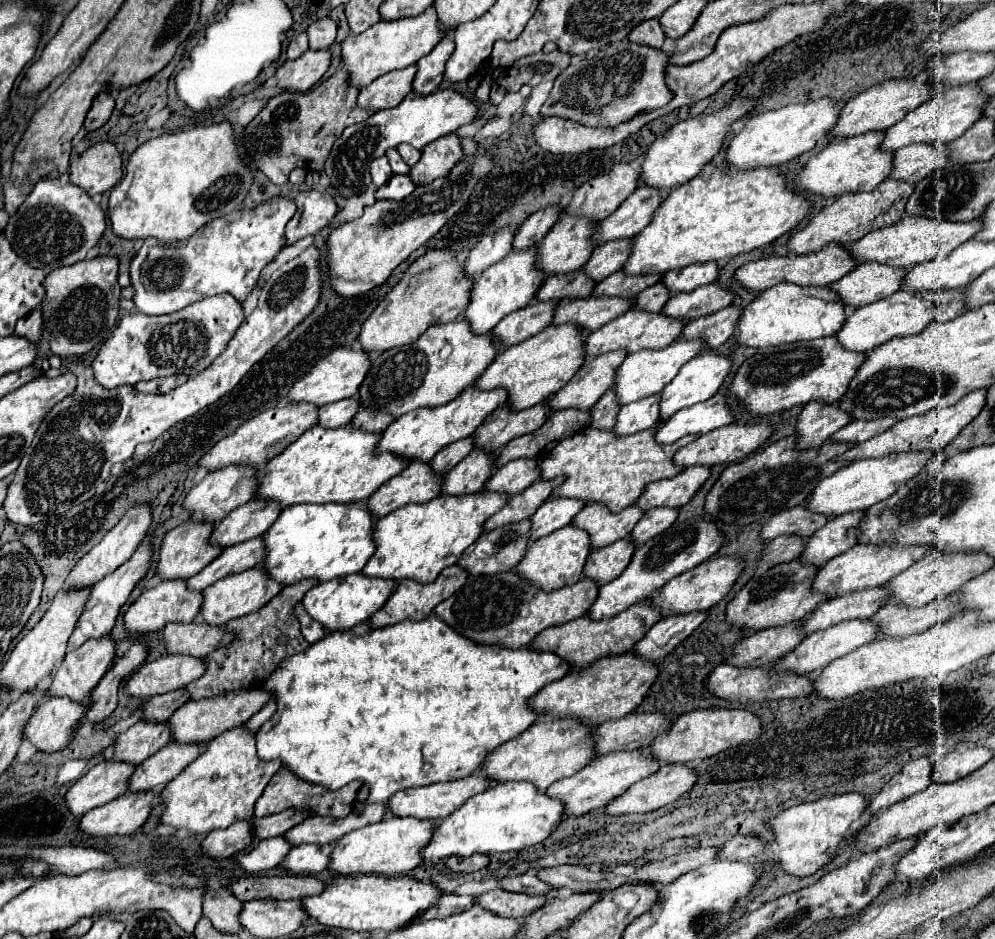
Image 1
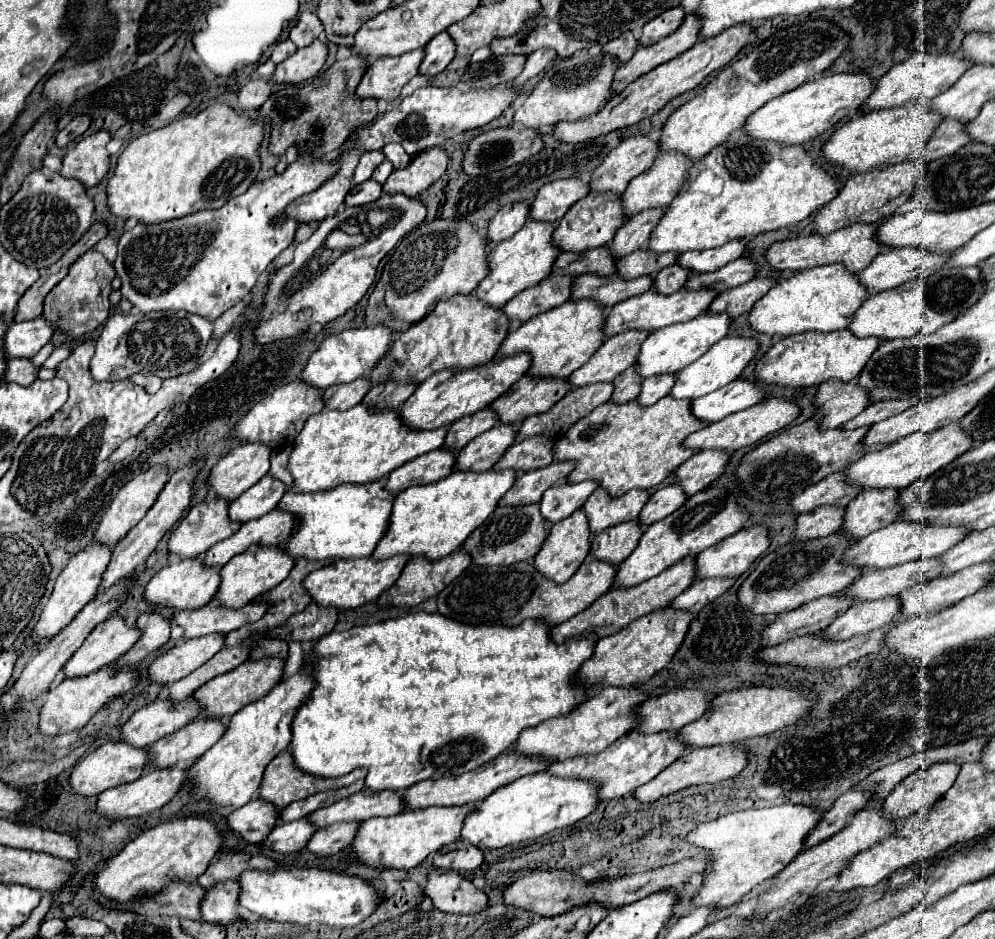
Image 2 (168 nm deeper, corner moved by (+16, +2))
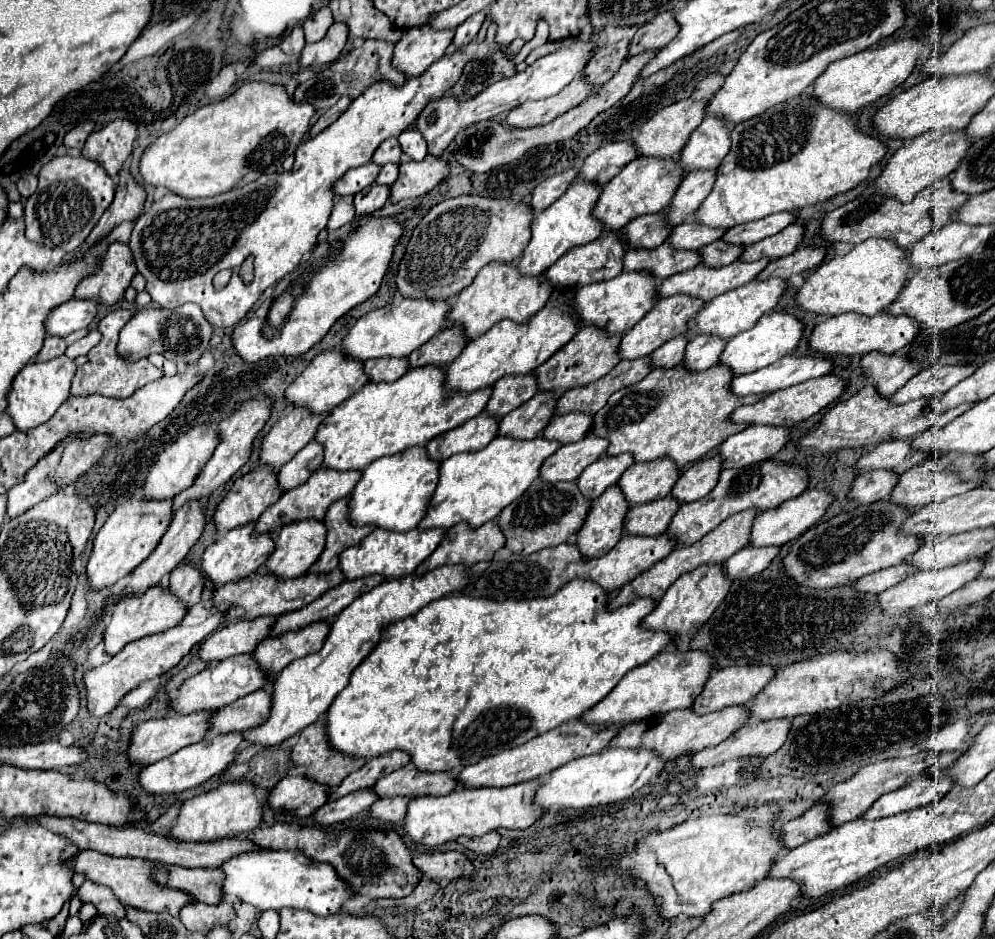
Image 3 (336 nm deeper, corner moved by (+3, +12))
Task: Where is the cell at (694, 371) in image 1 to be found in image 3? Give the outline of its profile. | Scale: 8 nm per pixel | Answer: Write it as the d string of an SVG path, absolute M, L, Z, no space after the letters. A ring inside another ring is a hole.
M771 312L771 314L761 316L759 322L751 330L729 338L719 362L727 364L735 376L749 374L749 372L755 372L759 368L765 368L765 366L789 356L797 348L801 336L803 336L803 322L799 318L795 318L787 312Z

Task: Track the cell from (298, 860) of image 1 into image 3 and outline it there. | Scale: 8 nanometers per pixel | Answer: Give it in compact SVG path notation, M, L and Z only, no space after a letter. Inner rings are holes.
M393 796L393 798L381 798L371 808L369 814L383 820L383 822L399 822L407 814L407 806L413 798L411 796Z

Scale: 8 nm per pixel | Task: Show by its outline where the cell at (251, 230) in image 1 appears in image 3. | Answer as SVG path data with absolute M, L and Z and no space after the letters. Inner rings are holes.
M461 48L433 62L423 74L407 78L403 86L395 86L389 80L381 80L369 86L359 98L353 100L353 104L339 116L339 120L335 120L331 126L321 130L317 136L305 140L297 148L295 164L289 172L263 174L247 186L229 190L227 194L217 194L213 198L183 198L175 192L167 192L161 200L153 202L151 208L137 220L129 240L129 248L137 262L139 274L145 276L147 292L151 294L153 302L169 310L183 306L185 302L195 302L201 306L203 316L213 328L231 328L239 324L247 316L247 312L253 310L261 294L267 288L275 286L283 276L293 272L299 266L301 258L315 248L317 236L327 228L327 220L333 210L333 184L347 170L369 162L383 140L405 132L429 102L443 98L447 90L459 80L461 70L469 60L471 58L467 56L465 48ZM249 256L253 256L255 264L255 278L251 284L243 284L241 278L235 274L227 288L213 288L211 282L219 270L239 268Z

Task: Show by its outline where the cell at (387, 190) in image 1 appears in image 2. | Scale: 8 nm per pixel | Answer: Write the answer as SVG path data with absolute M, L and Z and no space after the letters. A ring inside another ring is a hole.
M366 180L364 184L350 190L350 194L346 196L346 204L360 206L360 204L368 204L368 202L378 200L380 196L382 196L382 186L376 180Z

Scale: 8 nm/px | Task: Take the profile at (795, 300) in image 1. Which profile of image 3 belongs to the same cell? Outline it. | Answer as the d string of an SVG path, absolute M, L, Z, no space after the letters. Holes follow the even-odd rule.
M869 238L857 244L845 256L835 256L833 260L823 262L801 286L795 300L803 310L825 316L837 316L845 312L871 316L893 304L893 300L905 288L909 272L909 248L903 248L893 240Z

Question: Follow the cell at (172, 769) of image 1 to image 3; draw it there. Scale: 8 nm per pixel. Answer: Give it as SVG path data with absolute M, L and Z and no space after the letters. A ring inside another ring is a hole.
M261 688L249 696L243 696L227 704L225 708L215 712L211 734L217 736L227 732L247 732L259 726L261 722L265 722L265 718L269 718L271 702L273 702L271 692Z

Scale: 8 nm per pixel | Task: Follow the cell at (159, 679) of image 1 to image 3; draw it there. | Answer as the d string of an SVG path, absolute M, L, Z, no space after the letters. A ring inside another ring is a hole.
M259 616L253 620L237 620L213 632L199 650L199 656L209 662L219 662L229 656L255 652L257 644L269 636L277 616Z

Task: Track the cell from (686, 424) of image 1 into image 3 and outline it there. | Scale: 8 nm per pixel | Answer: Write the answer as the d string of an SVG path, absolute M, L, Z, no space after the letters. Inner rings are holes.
M785 356L783 360L765 366L757 372L737 376L731 384L733 394L769 394L775 390L783 390L795 386L799 382L825 376L833 370L833 362L825 356ZM785 382L785 384L783 384Z

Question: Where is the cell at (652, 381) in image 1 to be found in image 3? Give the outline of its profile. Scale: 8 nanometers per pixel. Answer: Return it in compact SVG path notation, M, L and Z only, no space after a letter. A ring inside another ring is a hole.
M771 278L771 280L753 280L749 284L743 284L735 290L729 290L717 298L713 298L711 302L707 302L707 306L697 314L697 318L693 322L689 322L689 332L687 338L697 336L697 334L717 334L721 338L731 338L739 332L745 332L749 328L753 328L757 324L757 320L765 314L771 312L777 302L781 300L781 296L787 292L789 282L783 278Z

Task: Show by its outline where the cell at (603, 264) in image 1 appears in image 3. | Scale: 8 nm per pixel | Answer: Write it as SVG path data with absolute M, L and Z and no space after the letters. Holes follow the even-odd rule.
M713 168L713 170L693 170L683 178L673 202L669 204L669 212L665 212L669 224L677 226L677 224L681 224L683 220L689 220L695 214L695 210L701 206L705 196L711 194L717 172L719 172L717 168Z

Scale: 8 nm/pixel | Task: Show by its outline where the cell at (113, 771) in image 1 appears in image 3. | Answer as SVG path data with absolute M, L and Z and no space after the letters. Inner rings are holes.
M199 710L199 712L191 712L191 714L177 714L177 712L173 712L173 714L167 714L161 720L143 722L133 732L133 744L129 748L129 760L147 766L147 764L153 764L157 760L163 760L163 758L175 754L183 746L201 742L209 734L213 714L215 714L215 710Z

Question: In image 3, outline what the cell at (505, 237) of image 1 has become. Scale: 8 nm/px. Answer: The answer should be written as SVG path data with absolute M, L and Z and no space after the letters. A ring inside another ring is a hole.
M567 168L565 172L559 172L555 176L547 178L545 182L541 182L531 194L533 196L529 202L531 208L537 212L537 210L545 210L547 206L551 206L577 180L577 174L579 174L579 168Z

